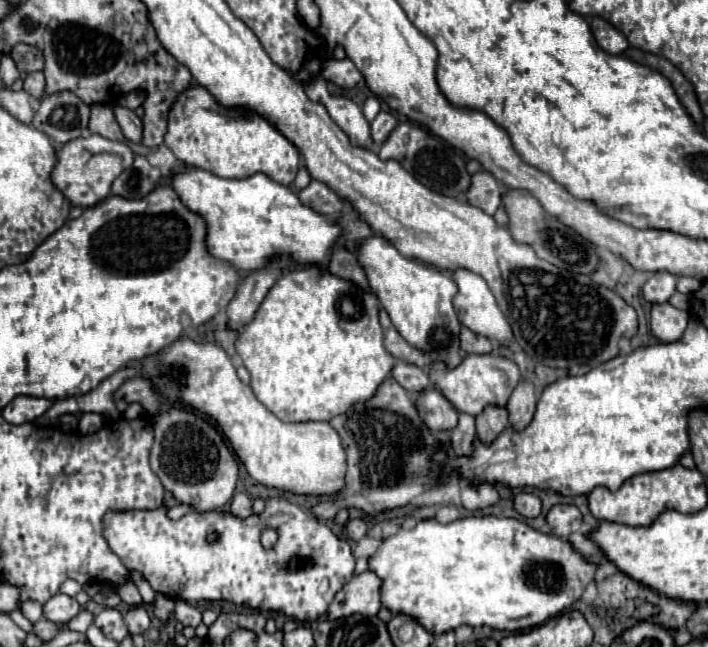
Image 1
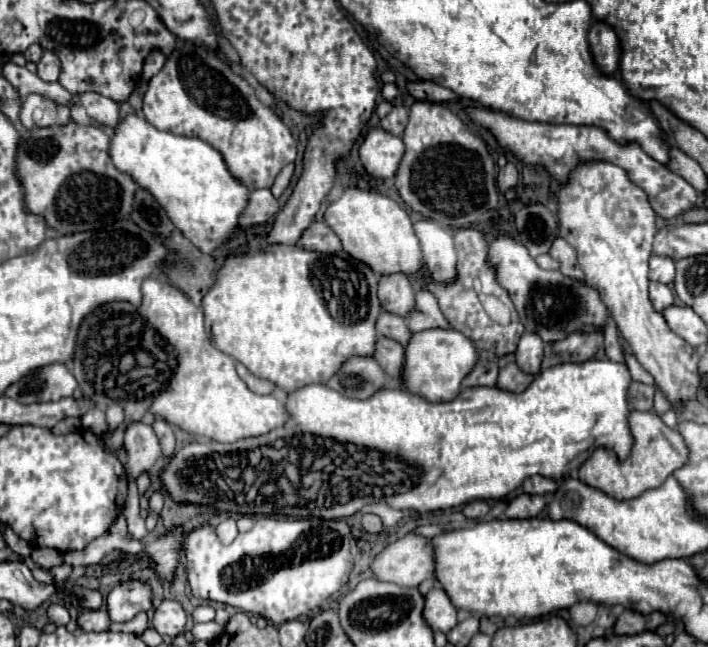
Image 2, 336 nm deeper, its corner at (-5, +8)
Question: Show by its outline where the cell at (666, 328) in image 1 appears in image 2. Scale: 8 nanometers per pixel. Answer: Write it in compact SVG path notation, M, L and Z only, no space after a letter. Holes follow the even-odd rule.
M651 281L649 283L649 297L655 305L657 311L663 311L665 307L671 307L675 303L675 293L669 285L665 283L657 283L657 281Z

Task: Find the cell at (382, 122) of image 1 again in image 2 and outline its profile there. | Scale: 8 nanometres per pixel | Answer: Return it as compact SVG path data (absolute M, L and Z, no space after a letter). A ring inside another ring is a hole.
M393 107L391 113L385 119L381 119L381 127L385 131L389 131L391 135L403 135L405 123L407 123L407 109L405 107Z

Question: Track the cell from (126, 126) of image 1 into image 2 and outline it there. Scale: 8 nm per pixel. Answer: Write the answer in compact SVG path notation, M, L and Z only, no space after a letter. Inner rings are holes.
M83 93L83 95L75 95L77 105L85 107L87 113L101 125L109 125L109 127L117 127L121 121L121 113L119 113L119 103L105 97L105 95L97 95L97 93Z

